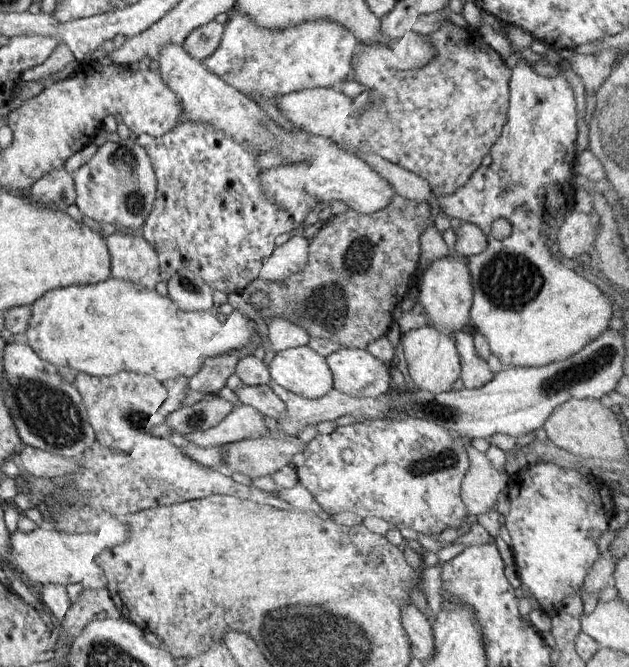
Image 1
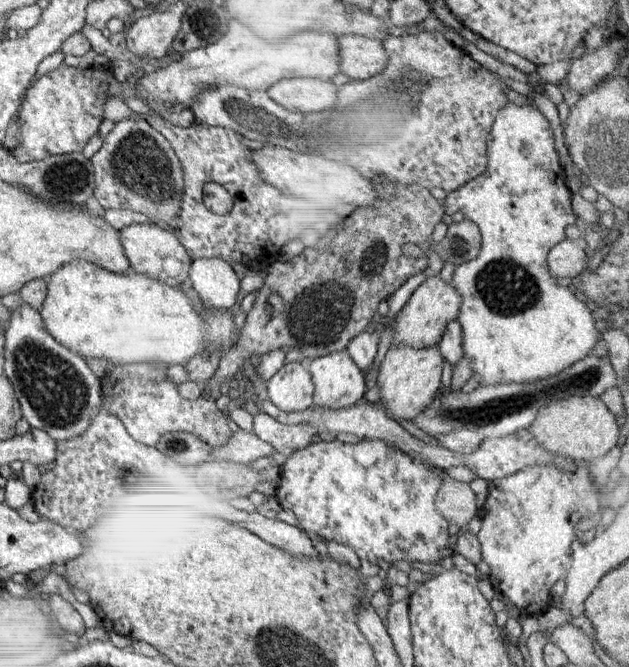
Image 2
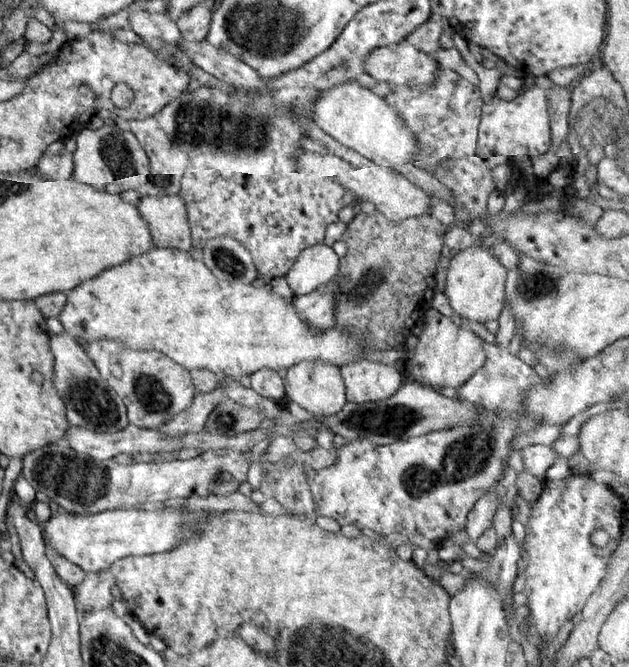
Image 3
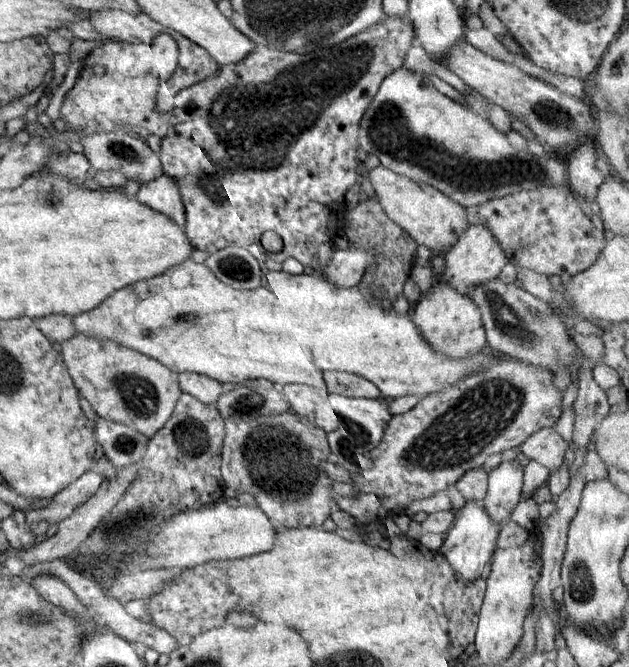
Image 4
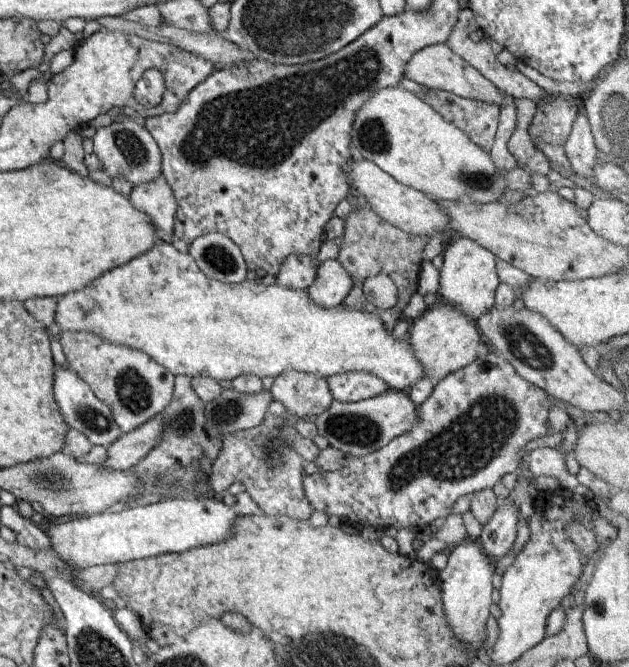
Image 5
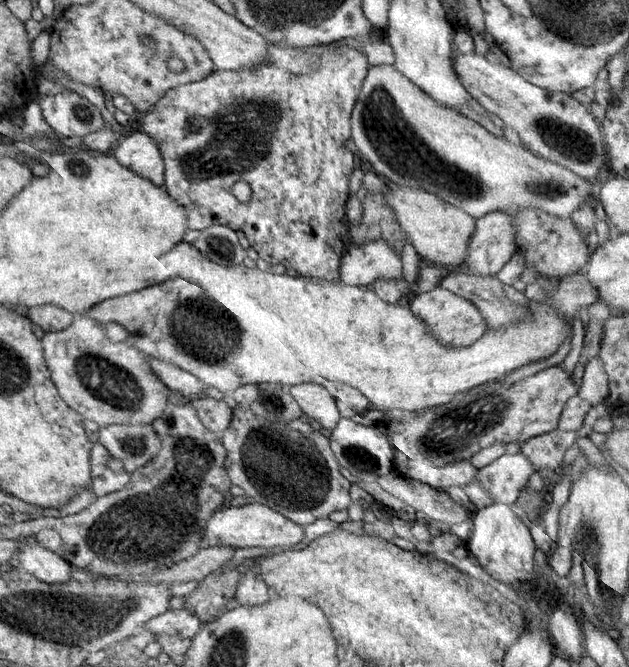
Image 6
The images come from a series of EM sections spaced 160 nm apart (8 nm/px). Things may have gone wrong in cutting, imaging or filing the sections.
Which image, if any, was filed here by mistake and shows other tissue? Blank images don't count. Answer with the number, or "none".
none

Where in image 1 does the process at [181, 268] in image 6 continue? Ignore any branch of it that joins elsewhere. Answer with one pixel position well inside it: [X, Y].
[114, 327]

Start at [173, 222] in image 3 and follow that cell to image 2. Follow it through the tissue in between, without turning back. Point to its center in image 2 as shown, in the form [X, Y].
[152, 251]

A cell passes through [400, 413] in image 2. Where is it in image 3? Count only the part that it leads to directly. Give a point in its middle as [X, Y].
[446, 356]

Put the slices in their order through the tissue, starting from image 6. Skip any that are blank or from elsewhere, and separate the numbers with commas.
6, 4, 5, 3, 1, 2

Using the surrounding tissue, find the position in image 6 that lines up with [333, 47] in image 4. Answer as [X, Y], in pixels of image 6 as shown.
[317, 38]

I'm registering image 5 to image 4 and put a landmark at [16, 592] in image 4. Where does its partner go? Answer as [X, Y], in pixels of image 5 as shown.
[13, 572]

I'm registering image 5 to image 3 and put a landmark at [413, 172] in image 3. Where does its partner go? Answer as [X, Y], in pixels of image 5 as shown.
[397, 173]

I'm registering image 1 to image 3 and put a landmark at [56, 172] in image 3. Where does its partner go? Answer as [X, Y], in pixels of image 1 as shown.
[67, 185]

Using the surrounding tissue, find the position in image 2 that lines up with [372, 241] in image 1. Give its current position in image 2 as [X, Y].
[383, 242]

